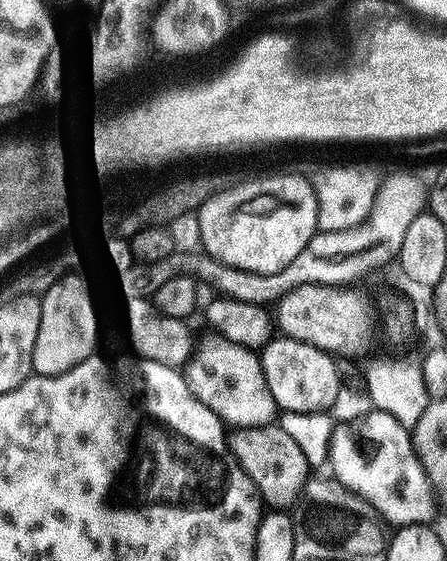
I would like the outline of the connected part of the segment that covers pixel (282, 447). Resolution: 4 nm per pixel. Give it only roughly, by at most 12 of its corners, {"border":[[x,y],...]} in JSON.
{"border":[[277,424],[239,428],[236,456],[271,506],[303,496],[312,464]]}

